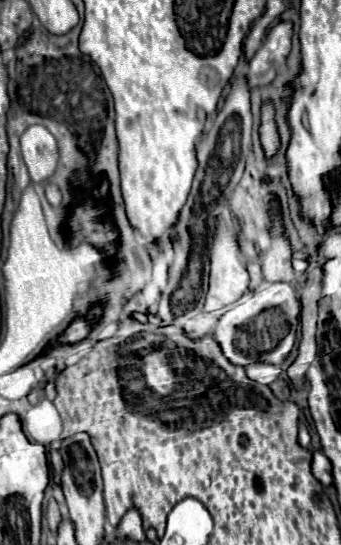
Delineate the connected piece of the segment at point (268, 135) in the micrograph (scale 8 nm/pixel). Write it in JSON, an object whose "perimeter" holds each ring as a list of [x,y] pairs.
{"perimeter":[[[266,102],[262,106],[262,126],[260,126],[260,144],[266,152],[266,156],[274,156],[280,140],[278,140],[278,130],[276,130],[276,122],[274,122],[274,108],[270,102]]]}

